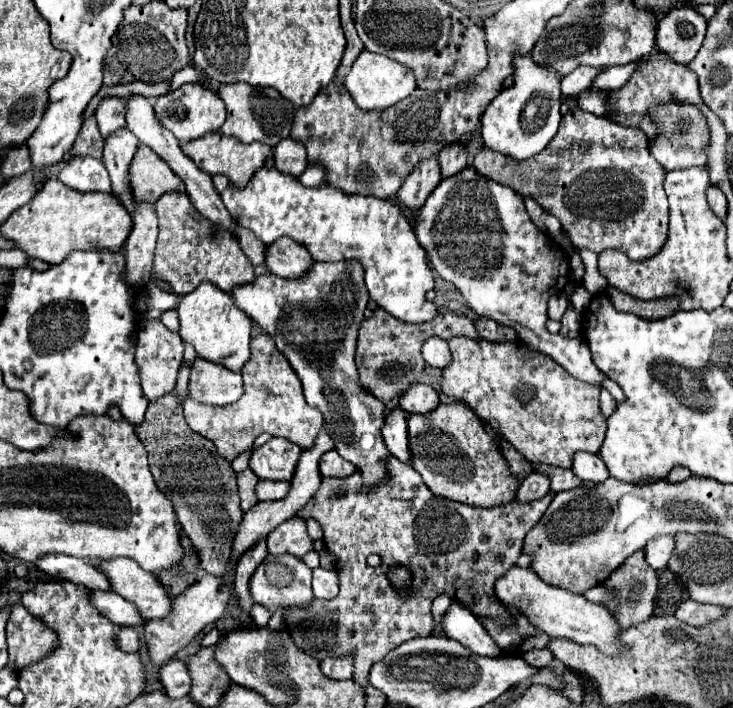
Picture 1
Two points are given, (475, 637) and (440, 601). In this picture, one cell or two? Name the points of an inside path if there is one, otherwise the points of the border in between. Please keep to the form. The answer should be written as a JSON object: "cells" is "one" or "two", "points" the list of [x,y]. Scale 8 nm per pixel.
{"cells":"two","points":[[441,626],[442,614],[444,614],[444,612],[446,612],[446,610],[448,610],[448,608],[450,607],[450,604],[452,604],[452,599]]}

